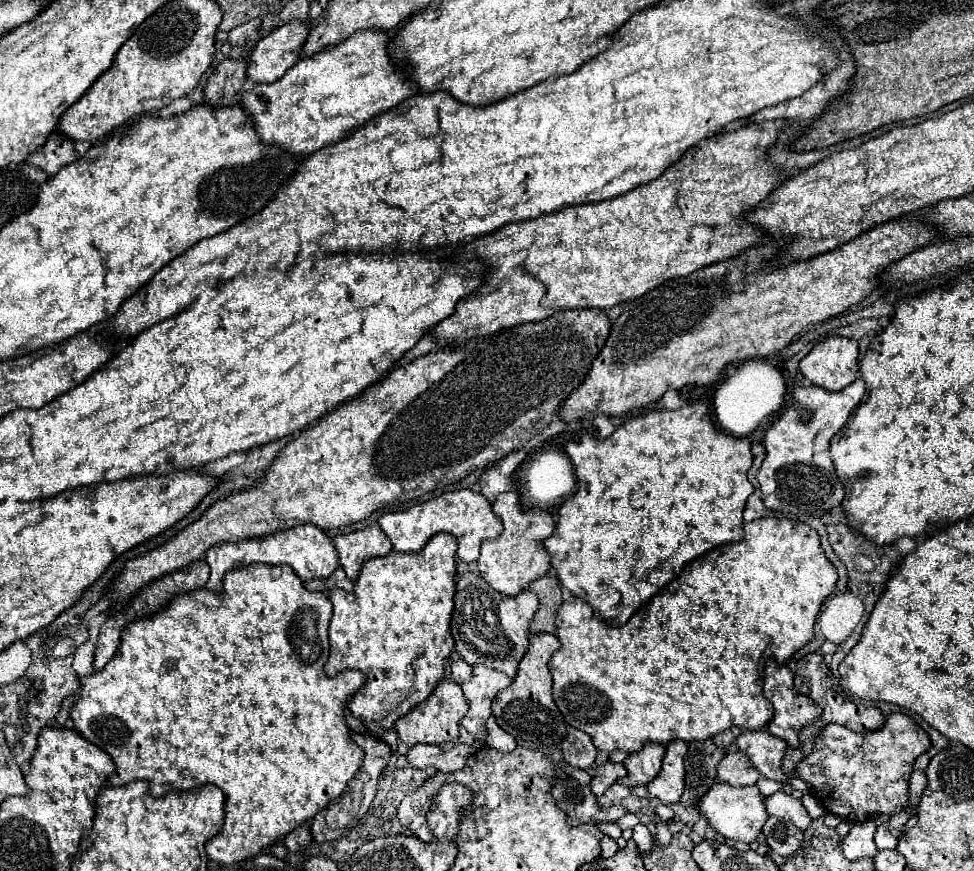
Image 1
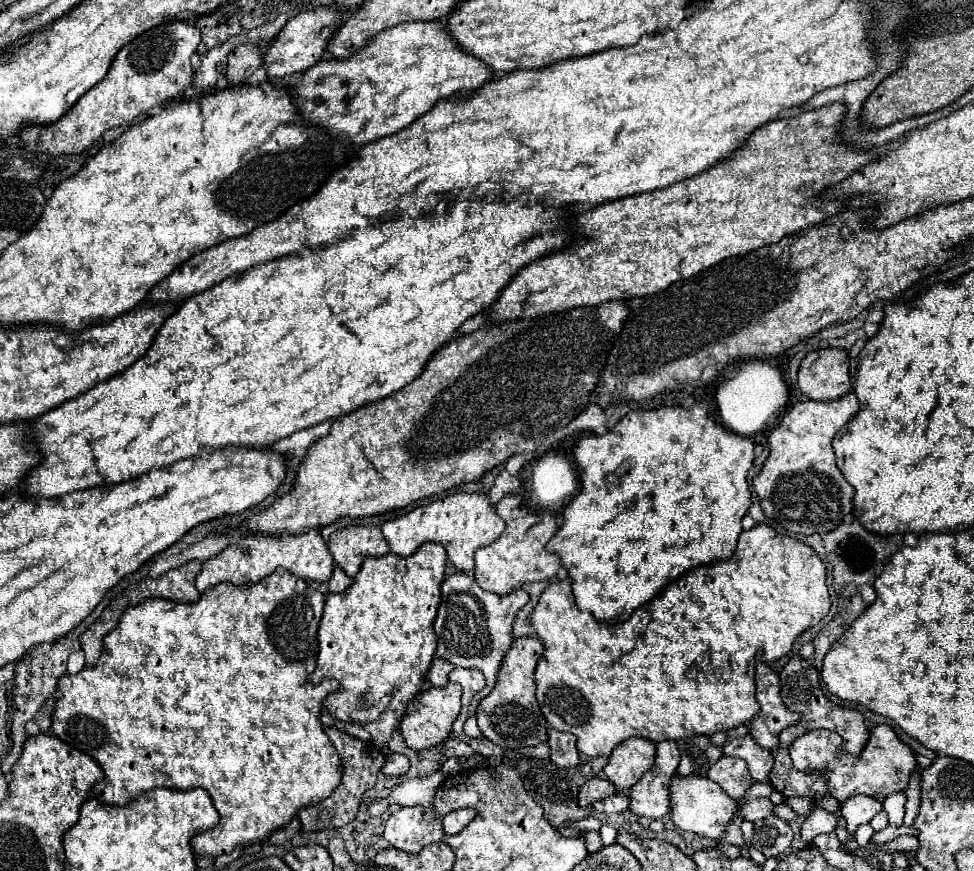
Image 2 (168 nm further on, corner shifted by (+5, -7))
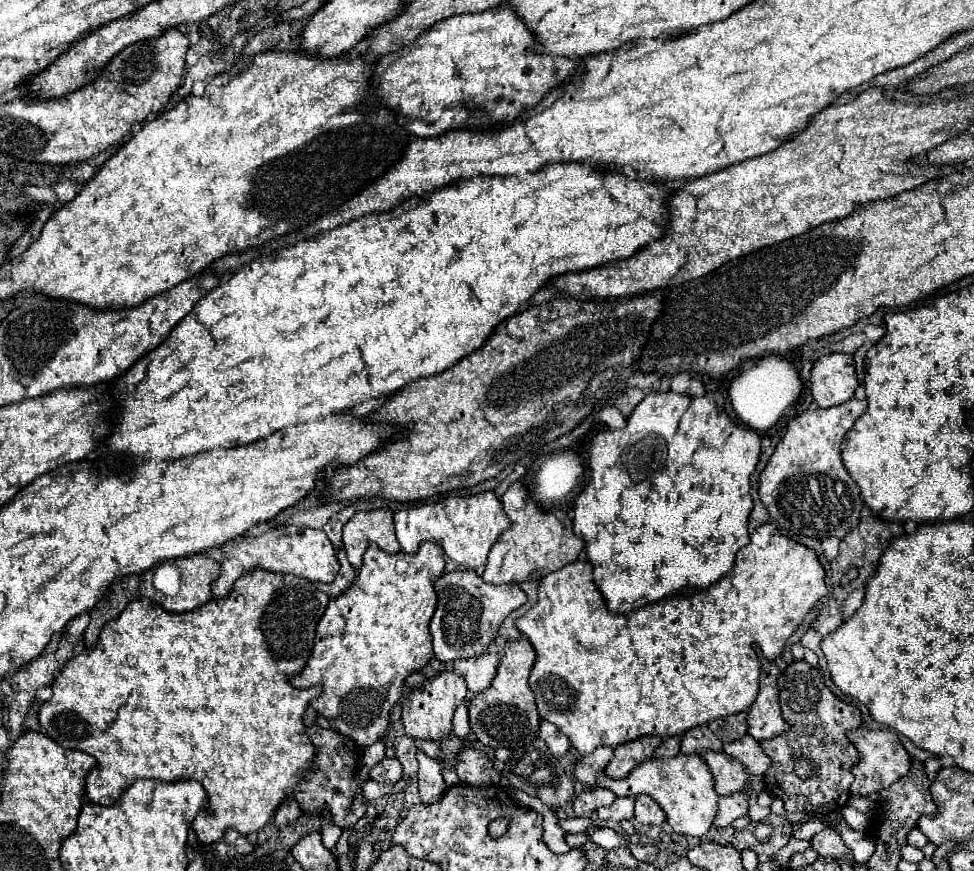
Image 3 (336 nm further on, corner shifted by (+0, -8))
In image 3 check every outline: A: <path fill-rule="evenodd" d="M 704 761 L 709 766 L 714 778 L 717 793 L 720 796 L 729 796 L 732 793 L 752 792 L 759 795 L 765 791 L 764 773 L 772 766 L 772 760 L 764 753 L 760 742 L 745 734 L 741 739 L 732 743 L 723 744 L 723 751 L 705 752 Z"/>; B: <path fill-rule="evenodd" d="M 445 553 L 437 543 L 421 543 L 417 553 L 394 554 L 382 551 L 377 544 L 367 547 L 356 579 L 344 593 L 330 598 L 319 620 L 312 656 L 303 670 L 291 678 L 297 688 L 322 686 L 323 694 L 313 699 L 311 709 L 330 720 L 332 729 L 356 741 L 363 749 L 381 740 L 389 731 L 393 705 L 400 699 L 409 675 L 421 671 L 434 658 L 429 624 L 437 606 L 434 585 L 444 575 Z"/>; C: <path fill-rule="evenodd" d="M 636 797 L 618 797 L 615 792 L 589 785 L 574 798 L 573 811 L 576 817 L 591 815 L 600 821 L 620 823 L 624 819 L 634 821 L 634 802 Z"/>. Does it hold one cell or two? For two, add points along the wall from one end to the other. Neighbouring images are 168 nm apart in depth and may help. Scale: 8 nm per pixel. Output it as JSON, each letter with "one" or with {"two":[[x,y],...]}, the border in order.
{"A":{"two":[[722,751],[736,758],[750,774],[763,776]]},"B":"one","C":{"two":[[617,797],[608,805],[600,806],[594,812],[594,815]]}}

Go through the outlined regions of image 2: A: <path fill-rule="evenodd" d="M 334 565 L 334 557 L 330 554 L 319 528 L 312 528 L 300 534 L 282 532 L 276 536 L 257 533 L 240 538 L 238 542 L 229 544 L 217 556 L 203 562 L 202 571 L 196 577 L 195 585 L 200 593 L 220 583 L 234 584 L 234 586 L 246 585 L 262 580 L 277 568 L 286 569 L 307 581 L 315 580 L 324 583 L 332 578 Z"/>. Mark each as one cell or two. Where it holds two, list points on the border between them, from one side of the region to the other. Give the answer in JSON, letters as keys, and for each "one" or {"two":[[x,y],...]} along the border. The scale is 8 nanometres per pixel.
{"A":"one"}

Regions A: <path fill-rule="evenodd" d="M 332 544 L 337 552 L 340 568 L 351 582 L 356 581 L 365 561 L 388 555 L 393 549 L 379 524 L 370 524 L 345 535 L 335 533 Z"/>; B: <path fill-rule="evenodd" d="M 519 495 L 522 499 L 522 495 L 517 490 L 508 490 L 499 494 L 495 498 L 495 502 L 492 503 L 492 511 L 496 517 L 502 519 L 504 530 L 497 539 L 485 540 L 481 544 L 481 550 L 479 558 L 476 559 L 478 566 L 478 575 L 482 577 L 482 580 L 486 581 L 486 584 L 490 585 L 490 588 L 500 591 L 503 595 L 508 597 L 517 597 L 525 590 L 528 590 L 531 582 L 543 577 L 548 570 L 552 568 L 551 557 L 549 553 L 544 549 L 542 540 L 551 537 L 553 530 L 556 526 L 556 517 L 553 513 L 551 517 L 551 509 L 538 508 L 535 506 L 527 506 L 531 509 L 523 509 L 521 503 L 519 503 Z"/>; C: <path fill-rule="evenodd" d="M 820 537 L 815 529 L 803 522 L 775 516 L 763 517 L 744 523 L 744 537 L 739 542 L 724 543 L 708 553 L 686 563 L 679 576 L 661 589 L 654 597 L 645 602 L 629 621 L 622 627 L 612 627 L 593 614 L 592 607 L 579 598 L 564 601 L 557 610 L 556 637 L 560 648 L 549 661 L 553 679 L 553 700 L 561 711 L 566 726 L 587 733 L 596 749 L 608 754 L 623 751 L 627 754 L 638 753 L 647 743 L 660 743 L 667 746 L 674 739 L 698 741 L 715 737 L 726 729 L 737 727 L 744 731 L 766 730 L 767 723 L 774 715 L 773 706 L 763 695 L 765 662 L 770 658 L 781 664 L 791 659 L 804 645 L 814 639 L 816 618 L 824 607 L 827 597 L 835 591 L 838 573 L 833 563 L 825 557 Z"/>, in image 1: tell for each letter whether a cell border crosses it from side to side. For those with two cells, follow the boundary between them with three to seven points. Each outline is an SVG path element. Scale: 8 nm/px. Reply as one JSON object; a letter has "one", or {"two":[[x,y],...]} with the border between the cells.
{"A":"one","B":"one","C":"one"}

